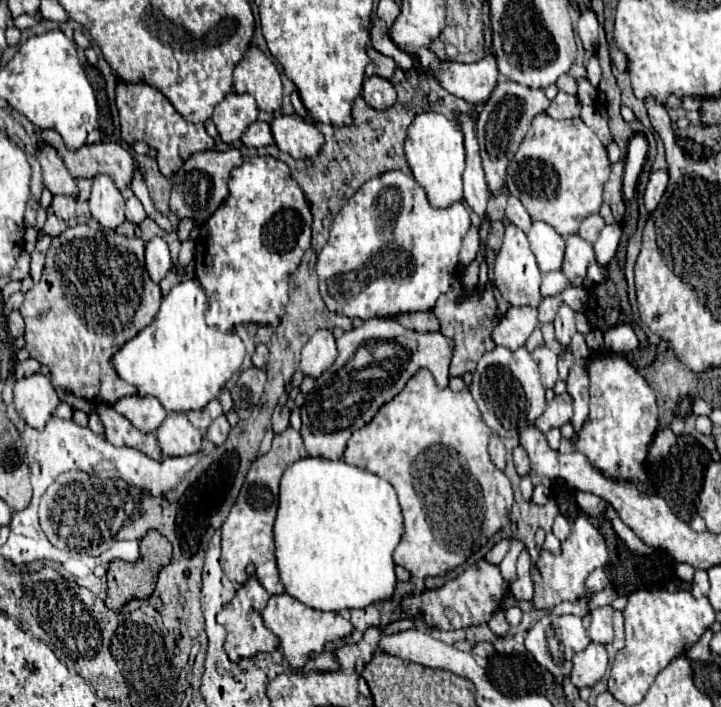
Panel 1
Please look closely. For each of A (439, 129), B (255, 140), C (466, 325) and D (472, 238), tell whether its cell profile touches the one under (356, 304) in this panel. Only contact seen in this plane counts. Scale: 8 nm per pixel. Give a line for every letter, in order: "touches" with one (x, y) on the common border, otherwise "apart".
A: touches (426, 196)
B: apart
C: touches (441, 295)
D: touches (461, 245)

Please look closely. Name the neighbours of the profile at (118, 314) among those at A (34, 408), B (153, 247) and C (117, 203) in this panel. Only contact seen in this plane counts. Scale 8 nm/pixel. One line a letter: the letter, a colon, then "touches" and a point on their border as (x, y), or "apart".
A: touches (51, 382)
B: touches (146, 268)
C: touches (105, 229)

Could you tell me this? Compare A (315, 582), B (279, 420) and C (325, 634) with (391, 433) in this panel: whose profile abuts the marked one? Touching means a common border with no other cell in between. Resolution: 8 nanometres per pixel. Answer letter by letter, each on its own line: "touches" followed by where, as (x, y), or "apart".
A: touches (397, 498)
B: apart
C: apart

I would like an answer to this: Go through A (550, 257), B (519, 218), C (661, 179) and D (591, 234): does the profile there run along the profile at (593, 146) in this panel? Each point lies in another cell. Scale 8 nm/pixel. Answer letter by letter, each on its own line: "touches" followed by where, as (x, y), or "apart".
A: touches (551, 226)
B: touches (523, 206)
C: apart
D: touches (584, 218)

